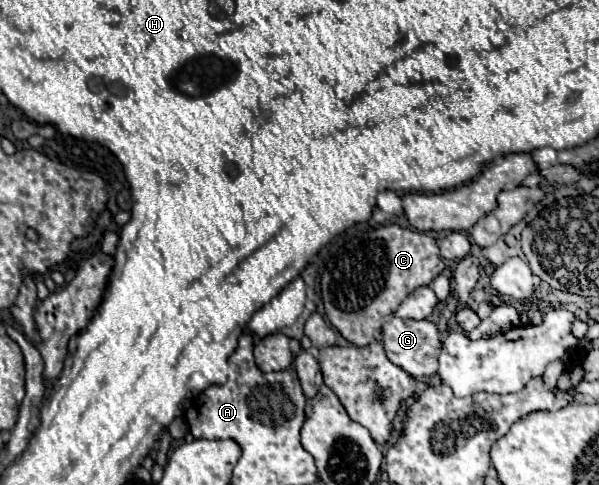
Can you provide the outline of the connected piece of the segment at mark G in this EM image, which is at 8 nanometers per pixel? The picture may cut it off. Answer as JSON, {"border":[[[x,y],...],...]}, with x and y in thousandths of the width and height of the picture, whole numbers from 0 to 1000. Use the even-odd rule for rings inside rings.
{"border":[[[654,643],[651,656],[638,672],[638,685],[641,685],[641,697],[638,697],[641,722],[661,755],[671,755],[691,779],[721,775],[731,767],[728,738],[735,730],[738,701],[735,701],[735,685],[725,664],[718,664],[718,660],[671,660]]]}

